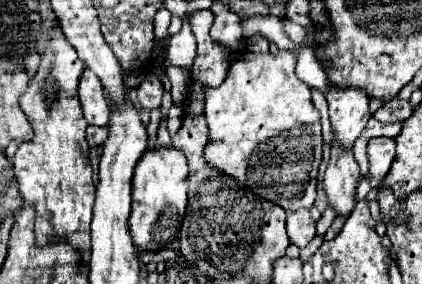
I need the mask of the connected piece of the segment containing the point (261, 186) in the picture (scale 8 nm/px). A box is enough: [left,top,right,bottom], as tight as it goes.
[205,51,323,211]

